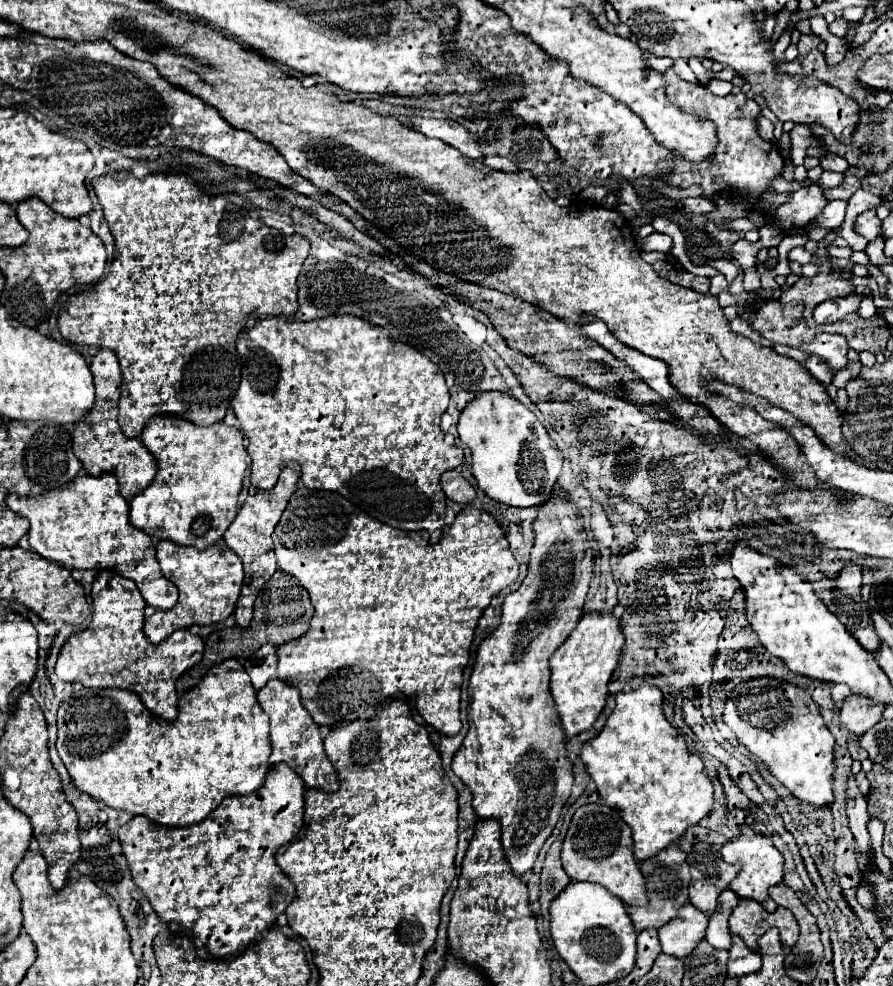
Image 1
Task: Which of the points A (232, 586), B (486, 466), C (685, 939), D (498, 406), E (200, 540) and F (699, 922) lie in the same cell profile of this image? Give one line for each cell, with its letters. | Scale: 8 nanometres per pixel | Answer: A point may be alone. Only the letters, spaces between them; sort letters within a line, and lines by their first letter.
A
B D
C F
E

